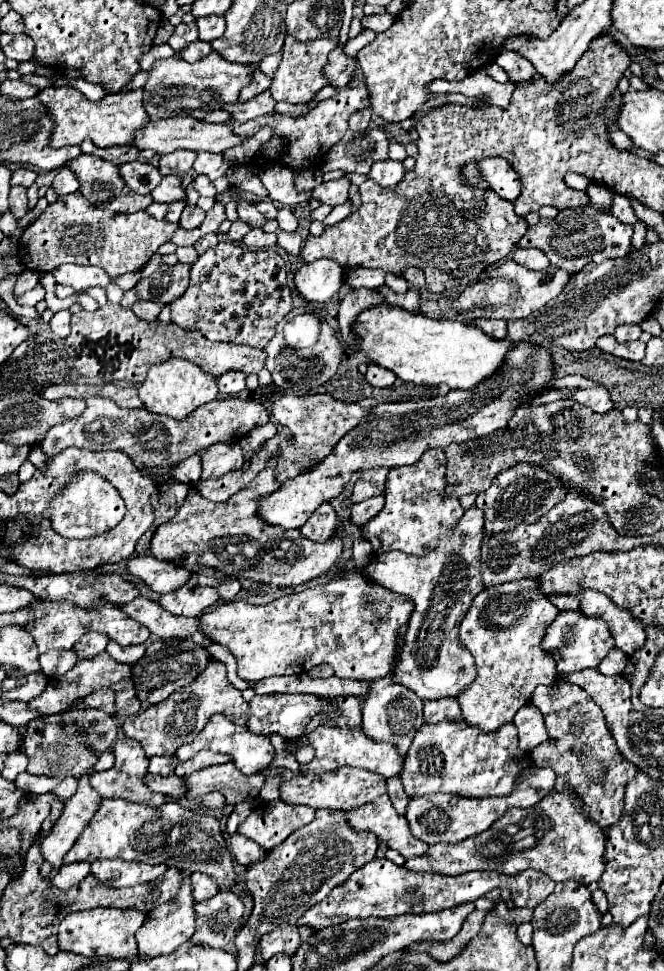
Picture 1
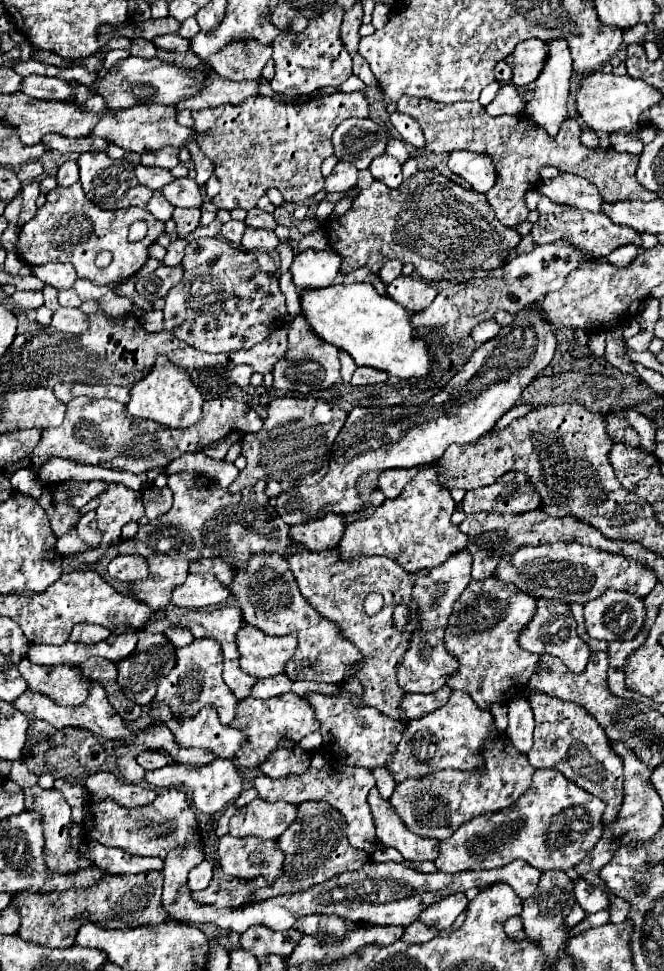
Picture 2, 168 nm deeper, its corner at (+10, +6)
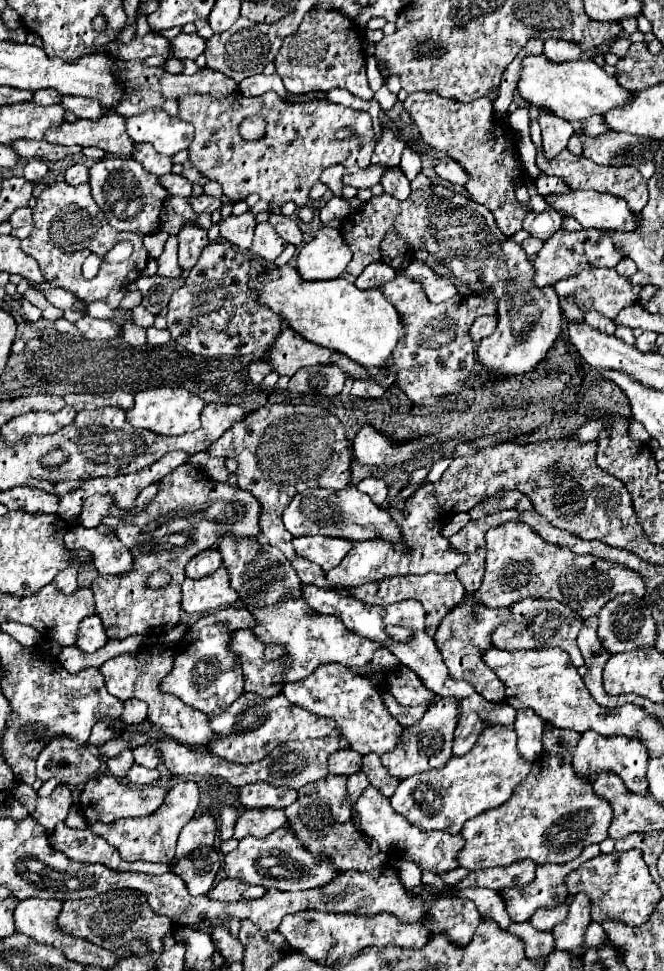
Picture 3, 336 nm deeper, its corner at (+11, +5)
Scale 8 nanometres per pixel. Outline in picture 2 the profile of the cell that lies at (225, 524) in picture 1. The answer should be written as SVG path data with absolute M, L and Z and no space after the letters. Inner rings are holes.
M175 473L175 475L169 475L167 487L173 491L173 507L163 517L157 517L155 521L141 525L137 535L131 541L121 541L121 545L119 545L119 553L135 553L135 555L141 555L147 559L149 577L143 581L131 583L129 589L131 589L131 593L135 593L135 599L151 605L153 613L171 601L173 587L181 585L185 581L189 565L197 559L221 557L229 567L233 567L237 571L237 569L247 569L247 561L251 559L253 553L279 553L279 555L289 557L291 553L305 549L305 545L301 545L289 537L289 525L285 521L281 521L281 517L277 515L275 507L271 505L269 497L265 495L263 483L255 483L251 487L245 487L241 493L229 495L225 491L217 491L213 481L199 483L199 477L191 477L187 473Z

